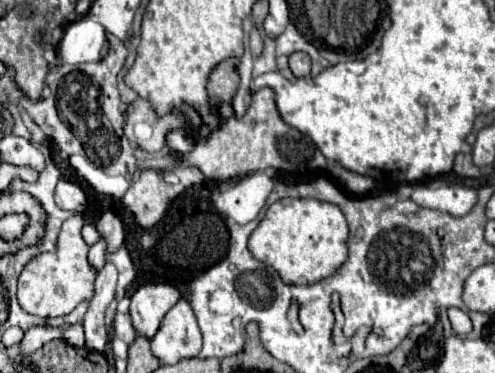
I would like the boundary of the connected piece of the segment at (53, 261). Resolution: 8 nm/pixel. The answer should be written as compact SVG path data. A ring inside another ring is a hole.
M75 213L71 215L61 229L59 235L59 247L55 253L41 253L35 257L21 273L19 277L19 289L17 289L17 301L25 313L53 319L53 317L65 317L71 313L81 301L89 301L93 297L93 283L95 283L95 271L87 263L87 243L81 237L83 227L83 215Z

